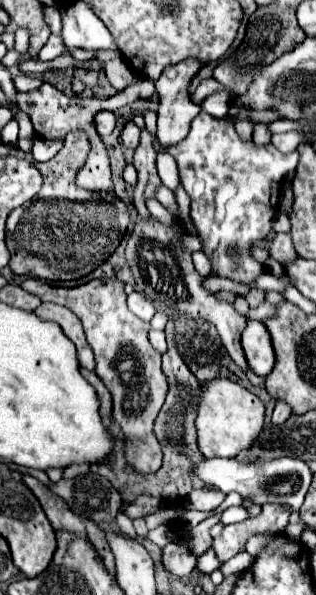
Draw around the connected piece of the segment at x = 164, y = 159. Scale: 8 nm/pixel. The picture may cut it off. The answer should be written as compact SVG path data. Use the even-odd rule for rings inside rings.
M168 152L158 154L158 158L156 158L156 168L158 168L158 174L160 174L160 178L162 178L162 184L168 186L170 190L174 190L174 188L180 184L178 166L176 166L174 158L172 158Z

